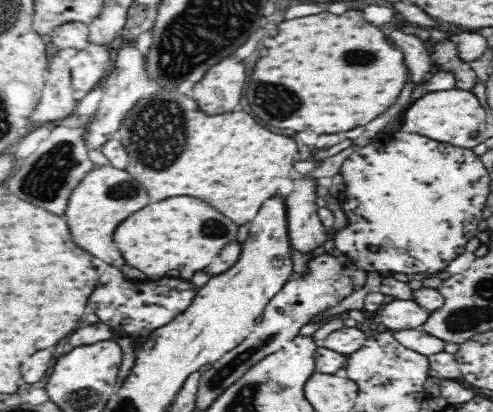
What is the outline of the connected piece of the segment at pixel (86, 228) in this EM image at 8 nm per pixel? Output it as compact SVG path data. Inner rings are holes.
M101 166L87 172L79 184L71 190L67 198L67 208L64 216L67 216L67 224L71 228L73 240L77 246L85 248L93 256L99 256L107 262L113 260L117 268L125 266L121 252L117 250L115 242L111 242L111 234L117 228L121 220L131 216L133 212L145 208L149 204L149 196L140 182L137 182L131 173L126 170L118 170L113 166Z

